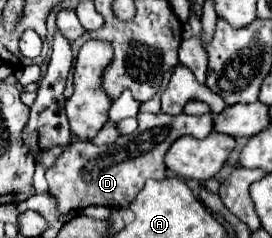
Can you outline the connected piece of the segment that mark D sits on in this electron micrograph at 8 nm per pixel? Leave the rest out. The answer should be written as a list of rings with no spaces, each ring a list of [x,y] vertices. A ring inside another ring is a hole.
[[[139,112],[139,126],[133,134],[117,138],[115,144],[109,148],[95,148],[85,150],[85,142],[75,140],[71,142],[69,150],[61,154],[61,158],[47,170],[49,192],[59,200],[59,212],[67,214],[71,210],[83,210],[87,206],[109,206],[121,208],[129,206],[137,192],[143,188],[145,180],[163,180],[167,168],[163,164],[165,152],[169,146],[181,136],[195,136],[205,138],[213,130],[211,114],[203,116],[169,116],[159,112],[157,114]]]

